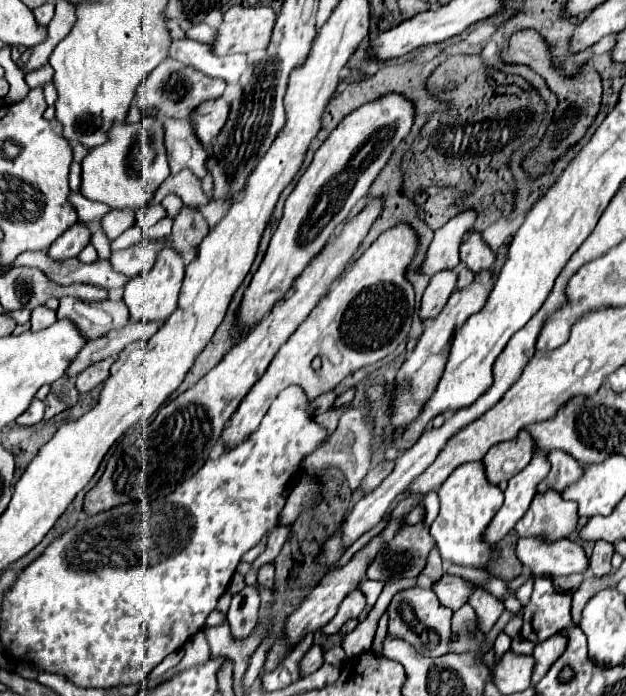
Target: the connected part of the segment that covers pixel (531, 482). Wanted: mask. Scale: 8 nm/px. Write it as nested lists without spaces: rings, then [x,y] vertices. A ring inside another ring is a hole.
[[[535,452],[531,464],[509,480],[509,486],[505,490],[505,502],[499,508],[497,516],[493,516],[493,520],[489,522],[489,528],[485,528],[485,540],[489,540],[489,544],[497,544],[509,534],[509,530],[513,530],[513,526],[527,512],[533,496],[537,494],[537,484],[547,476],[547,472],[547,456]]]

